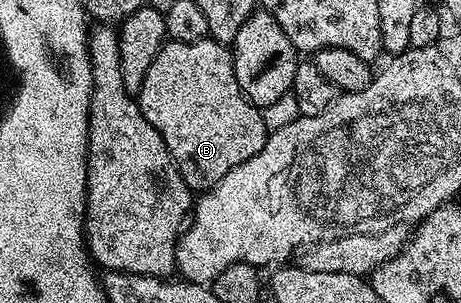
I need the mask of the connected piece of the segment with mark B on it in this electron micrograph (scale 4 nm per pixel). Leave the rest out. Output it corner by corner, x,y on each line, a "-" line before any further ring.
209,37
191,43
167,41
162,44
156,61
144,77
144,85
136,93
138,108
144,113
148,125
164,137
164,145
170,150
170,157
178,166
182,179
191,192
201,193
215,187
236,165
256,157
266,144
267,130
259,108
240,89
234,72
234,56
231,48

